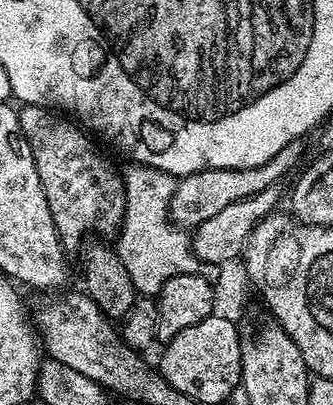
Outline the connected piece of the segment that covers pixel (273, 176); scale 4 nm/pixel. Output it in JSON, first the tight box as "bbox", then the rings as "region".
{"bbox":[169,141,301,228],"region":[[[300,141],[289,143],[274,158],[255,168],[247,168],[246,170],[215,168],[214,170],[200,170],[194,174],[184,175],[178,181],[174,195],[171,196],[169,218],[178,227],[196,228],[203,220],[215,216],[215,212],[227,208],[227,204],[240,198],[250,198],[255,196],[255,192],[261,192],[263,188],[280,183],[280,178],[300,160],[301,145]]]}

